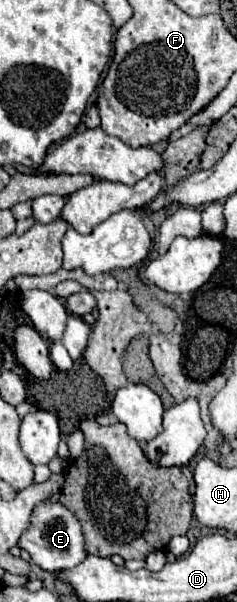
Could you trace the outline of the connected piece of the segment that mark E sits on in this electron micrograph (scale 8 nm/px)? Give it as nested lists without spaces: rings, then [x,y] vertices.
[[[45,500],[39,506],[35,506],[31,514],[31,526],[21,534],[19,546],[31,554],[31,560],[41,570],[47,570],[53,574],[59,570],[71,570],[79,566],[83,558],[87,558],[79,520],[75,518],[75,514],[71,514],[71,510],[67,510],[67,506],[63,506],[61,502],[51,502],[51,500]]]

